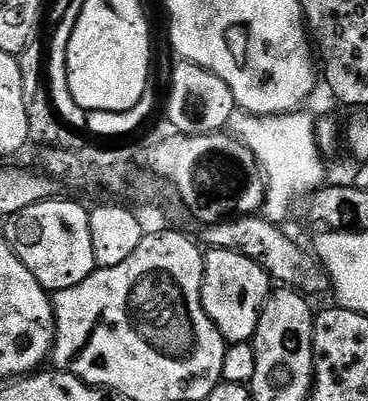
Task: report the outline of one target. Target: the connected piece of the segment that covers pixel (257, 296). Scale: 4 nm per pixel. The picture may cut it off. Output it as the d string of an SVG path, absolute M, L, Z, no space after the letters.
M204 251L205 267L201 285L201 303L226 343L249 342L259 324L259 316L271 293L271 279L264 268L239 252Z

